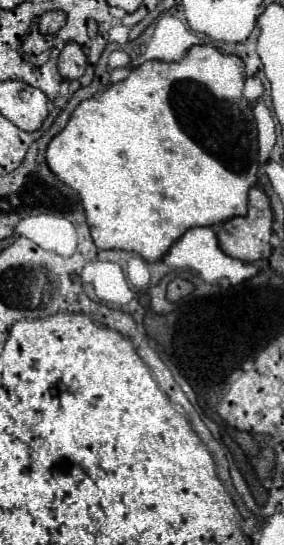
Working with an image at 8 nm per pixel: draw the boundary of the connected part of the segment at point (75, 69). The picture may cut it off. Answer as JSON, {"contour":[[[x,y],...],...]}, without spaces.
{"contour":[[[68,42],[60,54],[58,60],[58,70],[62,74],[62,78],[66,80],[76,80],[86,72],[86,56],[82,52],[82,48],[76,42]]]}

